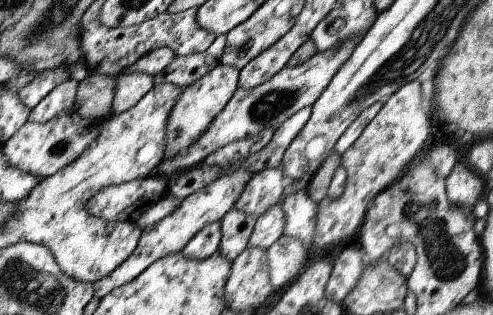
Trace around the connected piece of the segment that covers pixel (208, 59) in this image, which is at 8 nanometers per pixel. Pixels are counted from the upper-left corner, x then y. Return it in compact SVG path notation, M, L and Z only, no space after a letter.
M220 34L215 37L212 45L207 47L206 51L176 56L168 67L153 77L155 83L172 84L185 88L198 81L220 63L226 40L226 34Z

